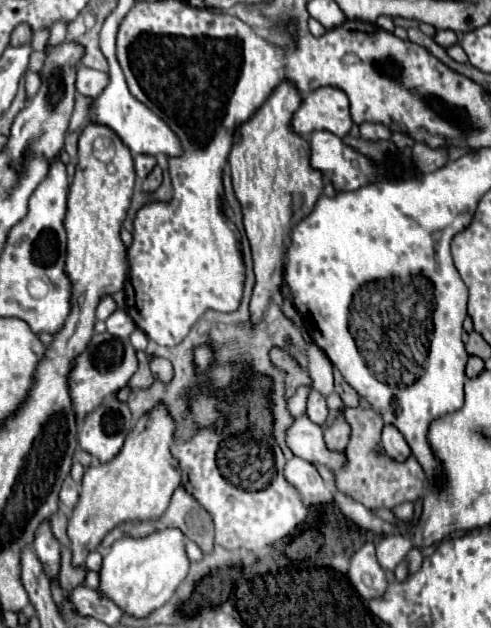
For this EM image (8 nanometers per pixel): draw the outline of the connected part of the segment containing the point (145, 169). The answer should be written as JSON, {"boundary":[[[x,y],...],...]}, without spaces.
{"boundary":[[[140,154],[134,158],[134,168],[136,168],[136,174],[140,178],[146,178],[156,166],[156,158],[154,156],[148,156],[148,154]]]}

